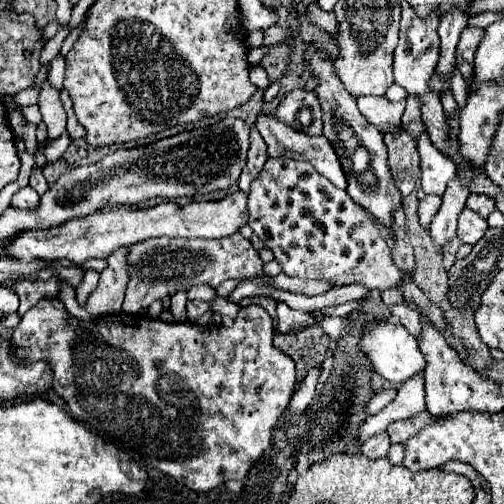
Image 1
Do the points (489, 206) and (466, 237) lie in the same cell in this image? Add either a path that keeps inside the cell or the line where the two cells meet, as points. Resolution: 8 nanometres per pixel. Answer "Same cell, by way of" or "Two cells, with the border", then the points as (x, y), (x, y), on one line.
Two cells, with the border (465, 208), (470, 209), (475, 213), (478, 213), (481, 217), (483, 217), (483, 219), (487, 220)

